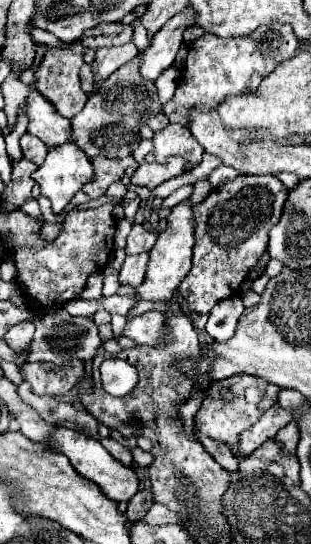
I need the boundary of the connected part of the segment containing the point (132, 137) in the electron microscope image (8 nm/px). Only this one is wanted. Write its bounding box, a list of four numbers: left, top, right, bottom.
[72,57,160,159]

